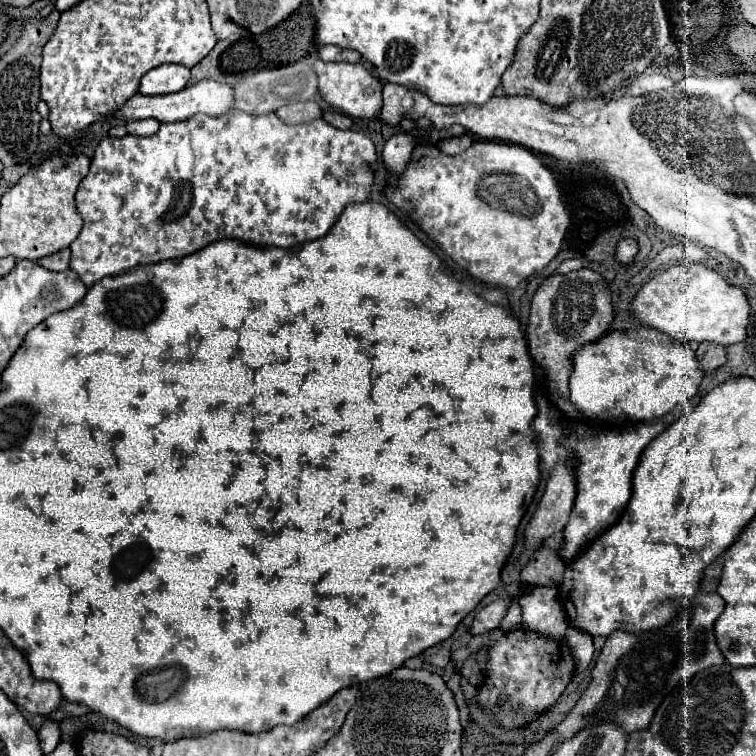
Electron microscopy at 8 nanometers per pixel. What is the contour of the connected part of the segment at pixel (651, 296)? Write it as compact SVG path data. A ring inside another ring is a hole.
M684 262L652 278L634 298L632 314L644 326L652 326L674 340L736 344L746 338L750 324L750 302L742 288L728 284L720 274L702 266Z

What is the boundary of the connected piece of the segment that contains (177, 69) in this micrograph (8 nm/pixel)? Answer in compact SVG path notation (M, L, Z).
M164 64L158 66L146 76L142 76L138 92L140 94L170 94L170 92L180 92L186 88L190 78L190 70L180 66L180 64Z

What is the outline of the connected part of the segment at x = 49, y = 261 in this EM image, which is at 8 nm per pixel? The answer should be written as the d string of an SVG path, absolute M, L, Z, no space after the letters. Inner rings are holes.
M62 250L58 254L50 254L48 258L42 258L38 260L38 266L46 268L46 270L54 270L54 272L60 272L60 270L66 270L68 268L68 260L70 260L70 250Z

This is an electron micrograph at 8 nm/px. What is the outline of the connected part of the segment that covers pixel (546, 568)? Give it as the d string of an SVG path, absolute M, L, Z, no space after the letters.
M542 545L522 568L522 582L530 584L530 586L558 588L558 584L562 580L562 572L564 572L564 564L562 564L558 552Z

